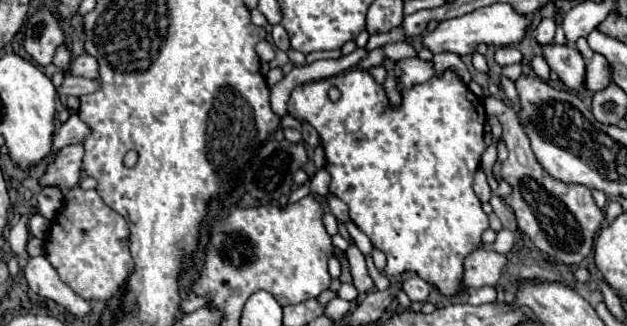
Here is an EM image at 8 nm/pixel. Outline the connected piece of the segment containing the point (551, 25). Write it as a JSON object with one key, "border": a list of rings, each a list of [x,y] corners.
{"border":[[[543,18],[541,24],[539,24],[537,30],[535,30],[537,42],[539,42],[539,44],[551,44],[551,42],[553,42],[553,36],[555,36],[555,26],[557,26],[555,20]]]}

